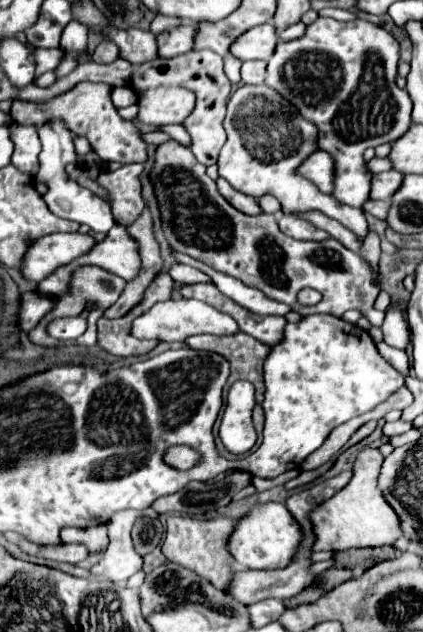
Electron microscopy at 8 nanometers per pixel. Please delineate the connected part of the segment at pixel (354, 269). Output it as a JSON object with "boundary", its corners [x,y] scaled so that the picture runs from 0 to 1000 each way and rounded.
{"boundary":[[[411,220],[374,229],[364,261],[355,267],[355,286],[364,293],[364,305],[369,305],[369,318],[374,318],[374,331],[378,331],[383,369],[411,397],[440,400],[440,403],[496,419],[501,426],[511,426],[520,432],[548,435],[586,454],[615,457],[629,470],[686,483],[690,492],[700,492],[709,498],[723,498],[733,492],[723,492],[719,486],[704,486],[700,467],[709,457],[738,454],[761,464],[761,476],[752,483],[738,483],[738,495],[780,495],[780,498],[809,502],[813,492],[842,489],[879,511],[879,517],[903,514],[908,492],[884,489],[884,473],[898,460],[894,438],[875,429],[875,422],[837,397],[823,397],[794,378],[775,378],[775,381],[757,381],[757,384],[690,378],[657,362],[652,343],[643,337],[615,337],[615,340],[591,343],[591,340],[558,334],[534,315],[525,315],[525,309],[511,302],[511,290],[487,277],[487,264],[463,255],[463,248],[454,245],[454,239],[440,229],[411,223]]]}

